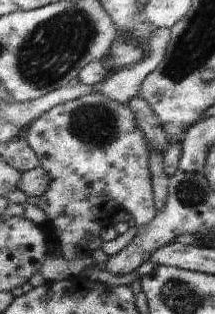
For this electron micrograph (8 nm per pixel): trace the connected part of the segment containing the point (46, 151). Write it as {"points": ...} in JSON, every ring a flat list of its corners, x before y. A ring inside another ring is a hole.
{"points":[[102,94,82,96,72,102,57,106,32,121,27,130,27,143,38,154,41,167,50,174,52,182,48,192,39,198,37,206,47,217,51,234,59,246,61,256,66,260,88,258,102,248,100,230,110,222,102,222,106,212,100,212,104,202,116,204,120,210,128,210,135,221,135,227,148,226,159,212,156,208,155,192,151,173,151,148,144,130,140,128,129,104,120,104,104,98],[78,216,94,222,78,222]]}

